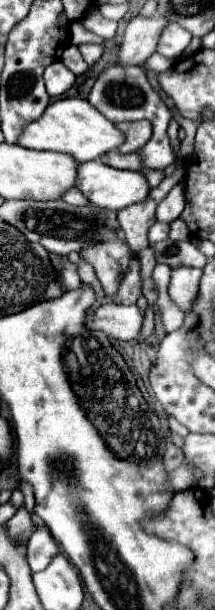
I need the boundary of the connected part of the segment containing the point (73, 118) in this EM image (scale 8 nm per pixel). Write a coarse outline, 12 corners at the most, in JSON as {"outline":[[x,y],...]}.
{"outline":[[63,98],[19,144],[101,158],[125,134],[87,100]]}

